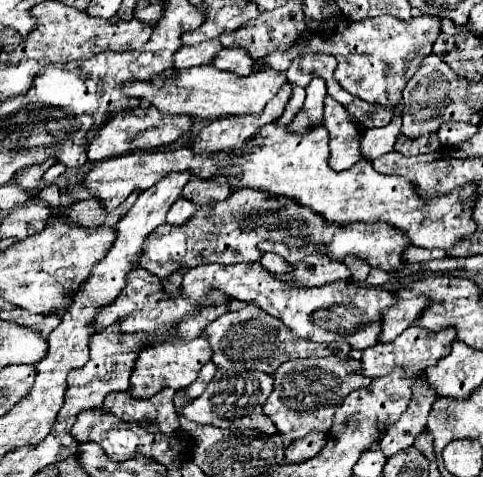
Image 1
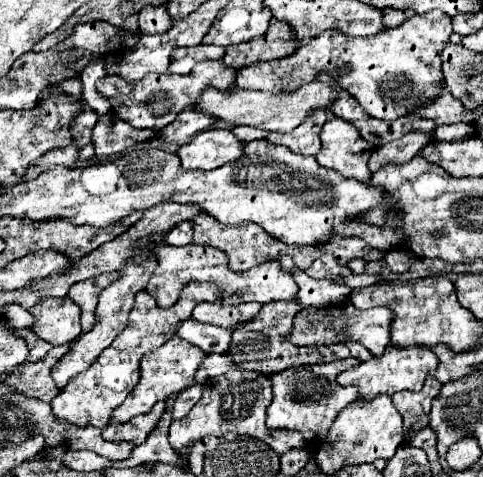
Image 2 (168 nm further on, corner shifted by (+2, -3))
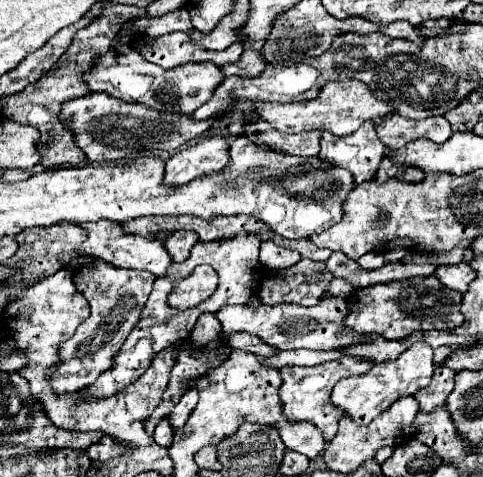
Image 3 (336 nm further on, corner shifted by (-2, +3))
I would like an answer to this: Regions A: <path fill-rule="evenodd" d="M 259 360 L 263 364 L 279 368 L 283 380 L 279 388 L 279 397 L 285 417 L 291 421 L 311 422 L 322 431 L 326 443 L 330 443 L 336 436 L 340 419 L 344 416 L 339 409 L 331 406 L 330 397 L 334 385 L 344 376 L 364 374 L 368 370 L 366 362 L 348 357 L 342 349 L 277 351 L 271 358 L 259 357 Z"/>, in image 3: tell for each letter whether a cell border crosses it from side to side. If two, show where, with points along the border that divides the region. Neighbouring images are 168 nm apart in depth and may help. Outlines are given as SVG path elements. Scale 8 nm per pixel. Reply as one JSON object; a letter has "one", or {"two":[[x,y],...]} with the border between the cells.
{"A":{"two":[[343,353],[338,358],[318,364],[309,366],[283,365],[279,369]]}}

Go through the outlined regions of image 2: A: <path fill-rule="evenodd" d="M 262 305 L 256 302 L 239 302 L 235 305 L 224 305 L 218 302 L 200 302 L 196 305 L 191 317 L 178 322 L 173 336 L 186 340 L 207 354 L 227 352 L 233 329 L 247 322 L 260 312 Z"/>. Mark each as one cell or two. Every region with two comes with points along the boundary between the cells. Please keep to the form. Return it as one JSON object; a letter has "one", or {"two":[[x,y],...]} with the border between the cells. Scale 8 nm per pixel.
{"A":{"two":[[190,317],[199,321],[221,325],[232,330]]}}

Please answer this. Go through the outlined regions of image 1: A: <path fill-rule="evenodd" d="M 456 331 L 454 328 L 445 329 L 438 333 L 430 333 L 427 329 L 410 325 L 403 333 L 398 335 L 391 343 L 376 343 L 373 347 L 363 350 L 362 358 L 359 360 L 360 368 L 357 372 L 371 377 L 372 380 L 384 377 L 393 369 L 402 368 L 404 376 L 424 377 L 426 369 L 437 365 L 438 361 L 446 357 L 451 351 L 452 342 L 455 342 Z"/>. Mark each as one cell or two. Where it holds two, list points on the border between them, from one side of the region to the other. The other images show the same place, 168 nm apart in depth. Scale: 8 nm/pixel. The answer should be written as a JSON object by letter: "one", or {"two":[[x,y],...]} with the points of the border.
{"A":"one"}

